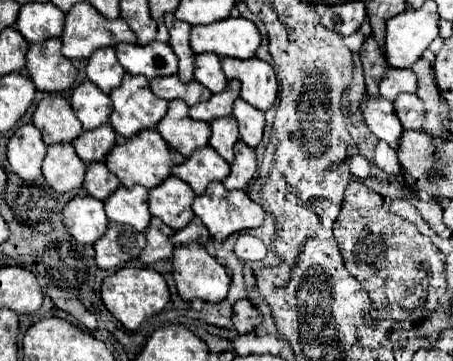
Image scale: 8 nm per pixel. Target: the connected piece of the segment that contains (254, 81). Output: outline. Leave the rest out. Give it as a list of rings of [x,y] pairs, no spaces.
[[[223,57],[221,69],[227,79],[241,81],[241,99],[245,99],[249,105],[267,111],[275,103],[277,79],[269,63],[257,57],[251,59]]]

